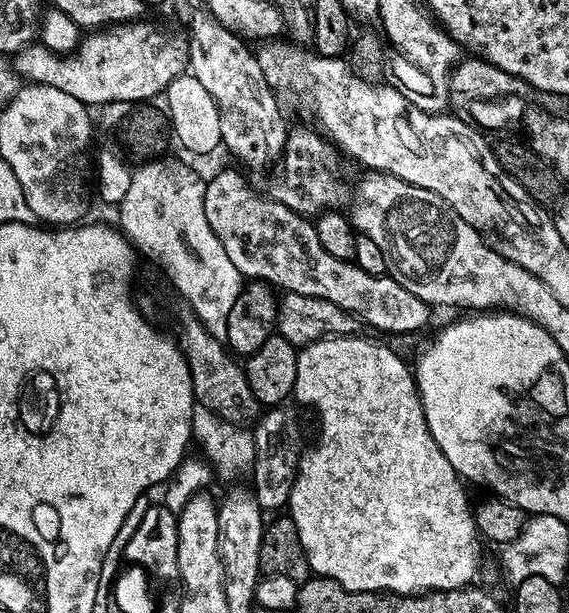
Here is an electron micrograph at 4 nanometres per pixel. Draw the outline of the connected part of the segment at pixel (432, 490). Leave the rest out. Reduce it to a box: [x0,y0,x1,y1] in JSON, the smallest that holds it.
[287,336,477,594]

